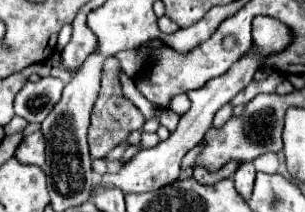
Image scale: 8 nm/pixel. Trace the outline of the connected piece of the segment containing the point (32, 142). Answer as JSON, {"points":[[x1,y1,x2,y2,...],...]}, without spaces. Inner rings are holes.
{"points":[[34,132,26,136,20,146,16,148,16,160,20,164,32,164,32,166,44,166,44,138,40,132]]}

